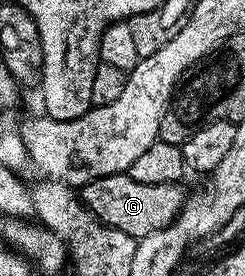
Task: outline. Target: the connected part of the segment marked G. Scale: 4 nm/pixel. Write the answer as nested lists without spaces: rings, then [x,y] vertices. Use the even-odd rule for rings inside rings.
[[[110,174],[85,183],[81,197],[94,218],[107,226],[117,228],[136,240],[165,228],[181,212],[185,201],[184,187],[177,182],[169,184],[137,184],[126,174]]]

